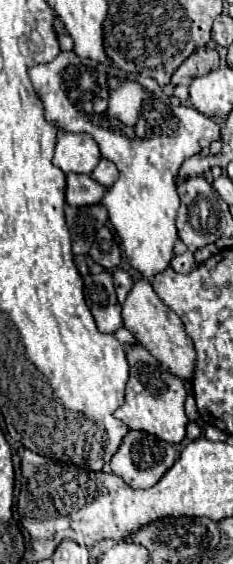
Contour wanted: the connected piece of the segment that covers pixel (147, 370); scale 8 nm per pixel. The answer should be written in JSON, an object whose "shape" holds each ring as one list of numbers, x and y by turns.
{"shape":[[133,345,127,349,127,361,131,367,131,379,127,383,125,405,119,407,113,415,121,419,129,429,139,429,167,443,181,443,185,439,185,427,189,423,185,415,185,385,181,379,169,375,161,363,141,345]]}

